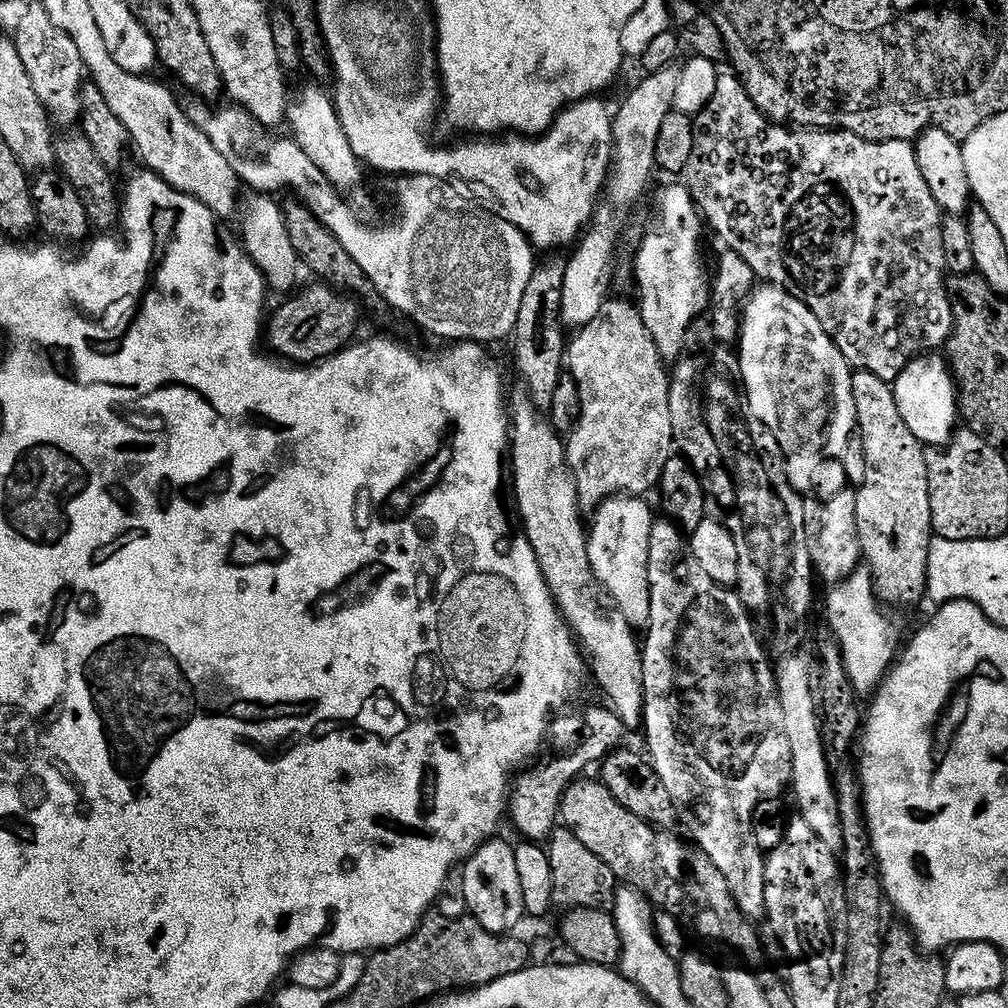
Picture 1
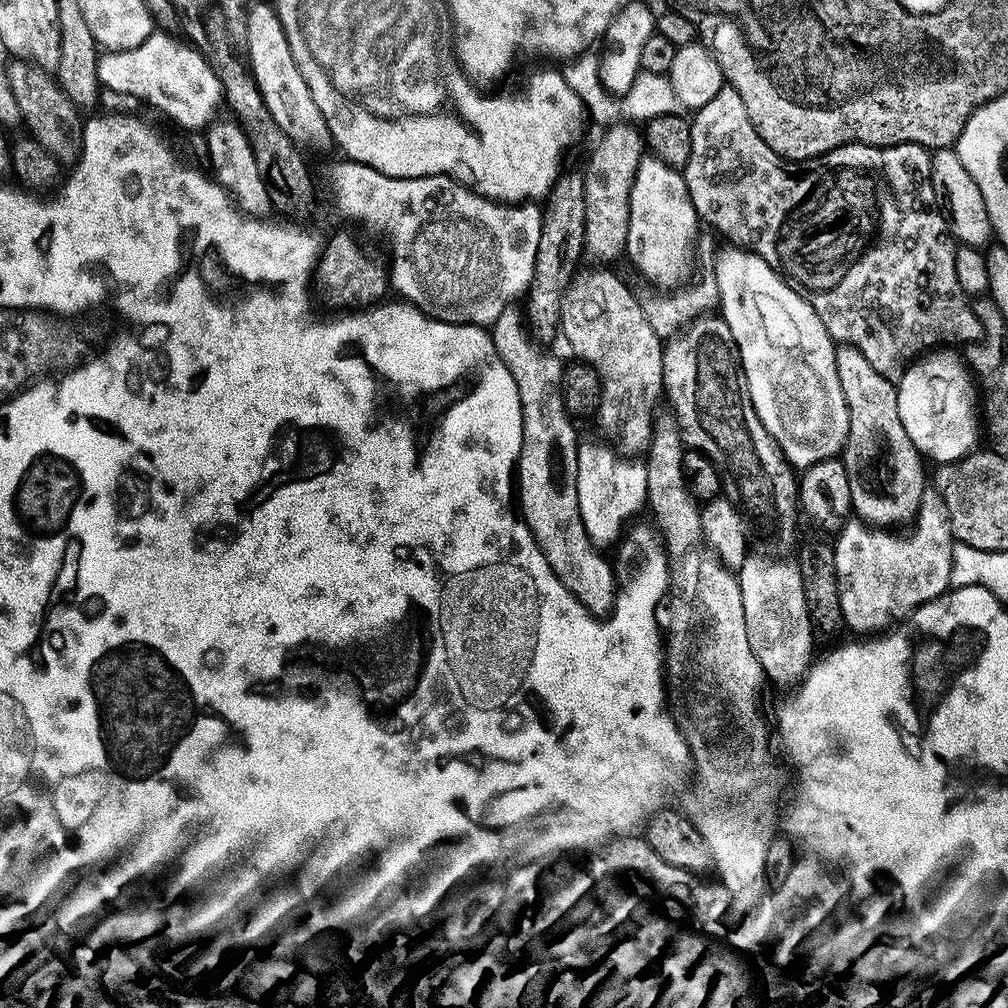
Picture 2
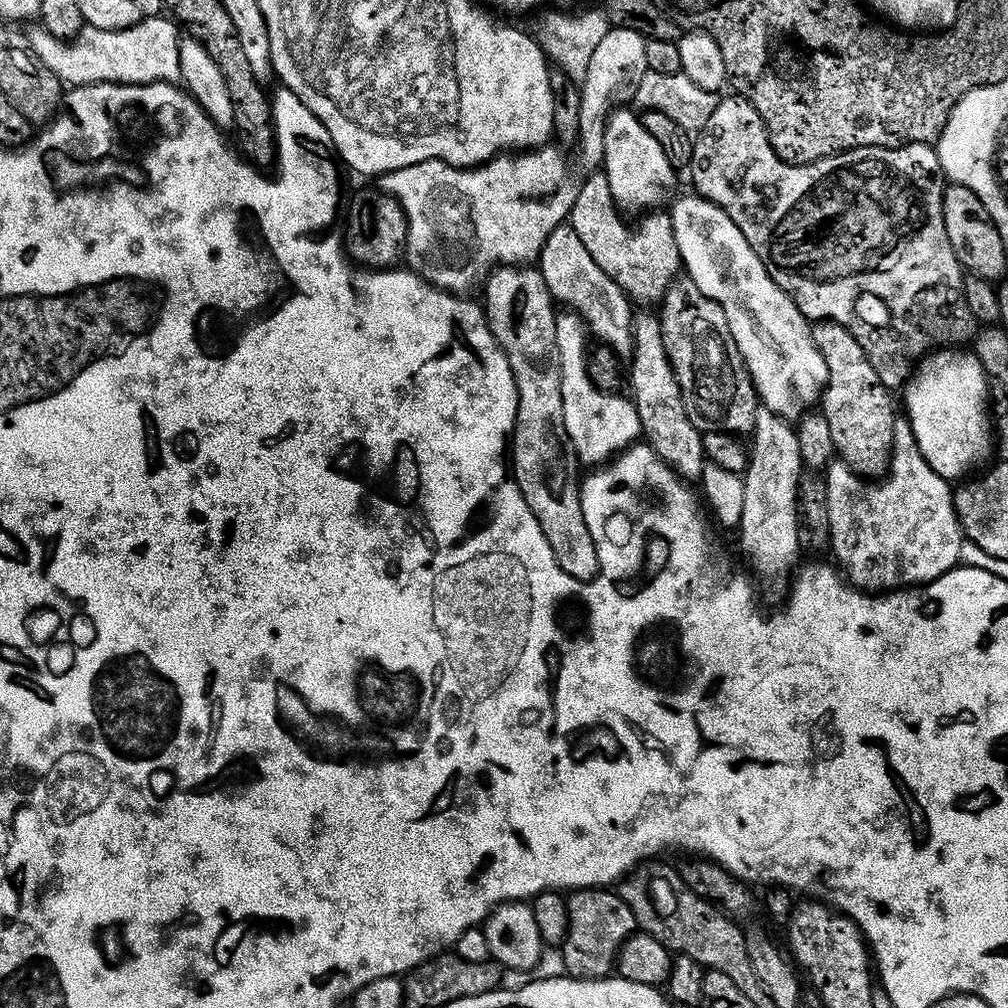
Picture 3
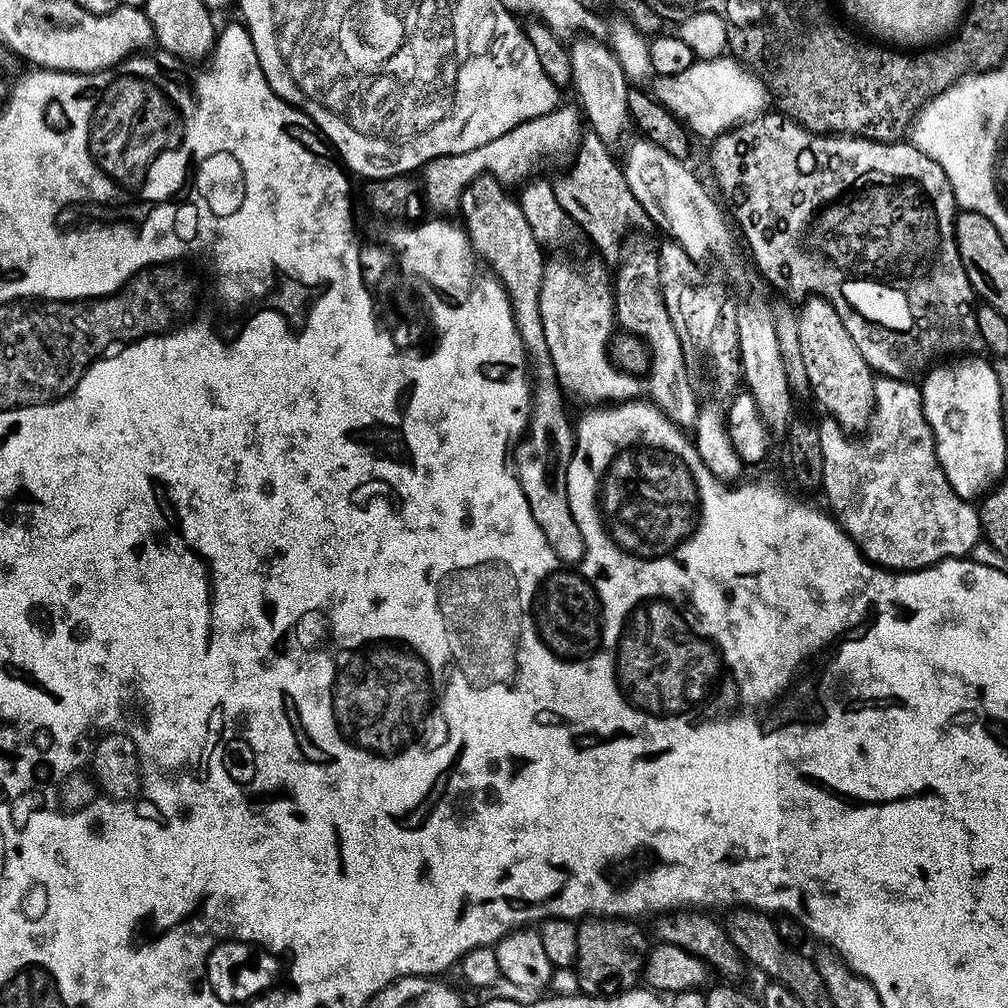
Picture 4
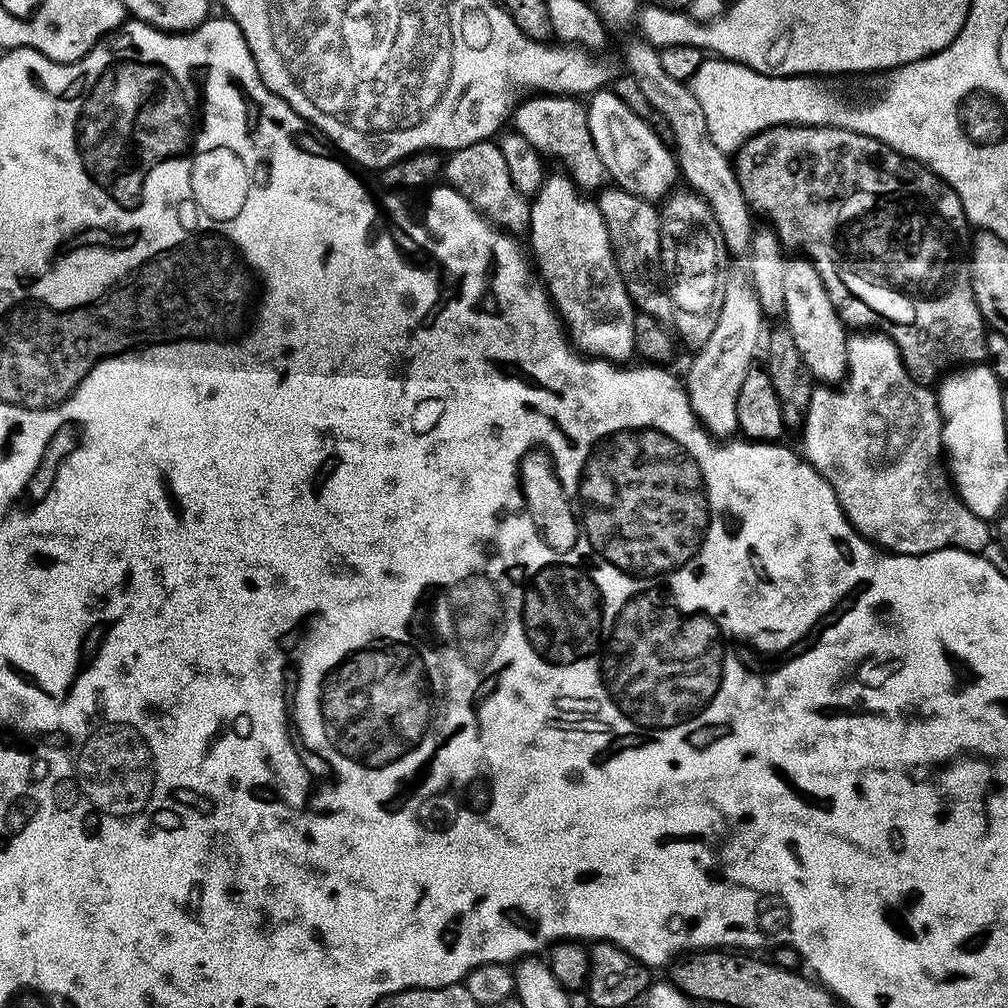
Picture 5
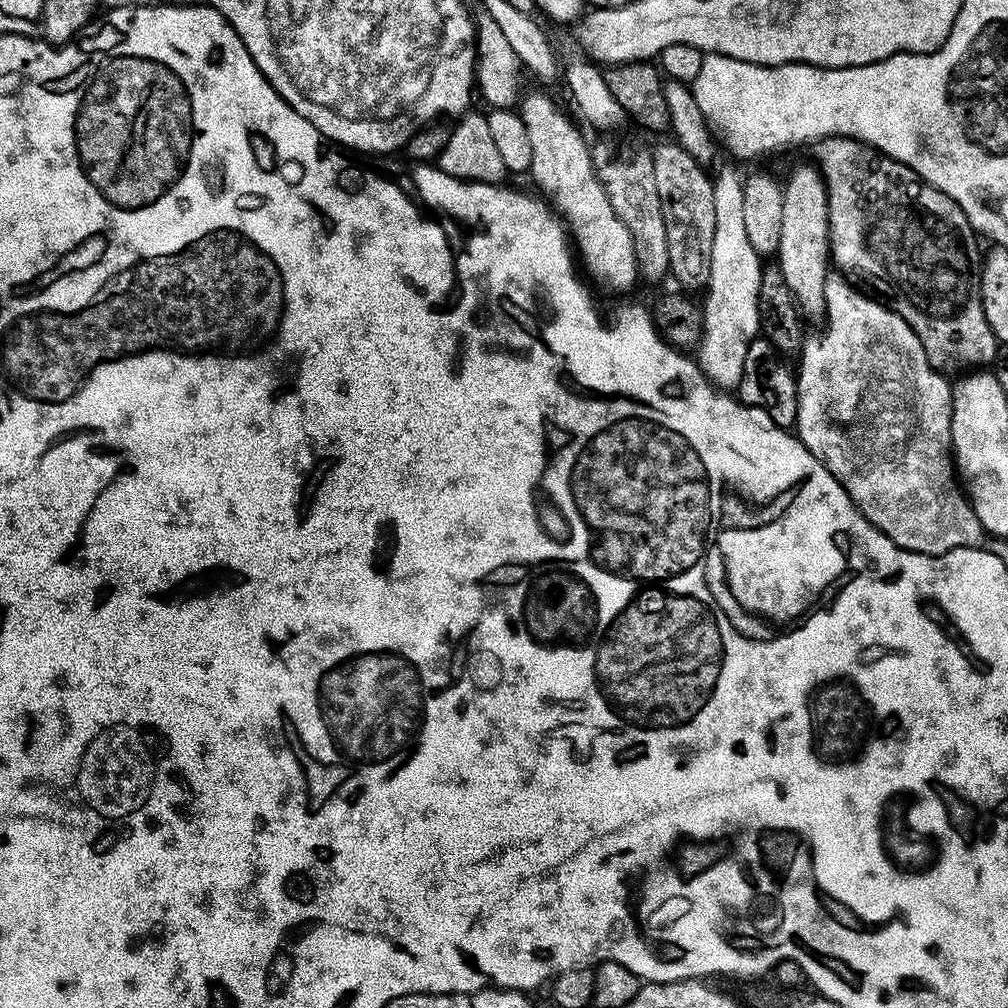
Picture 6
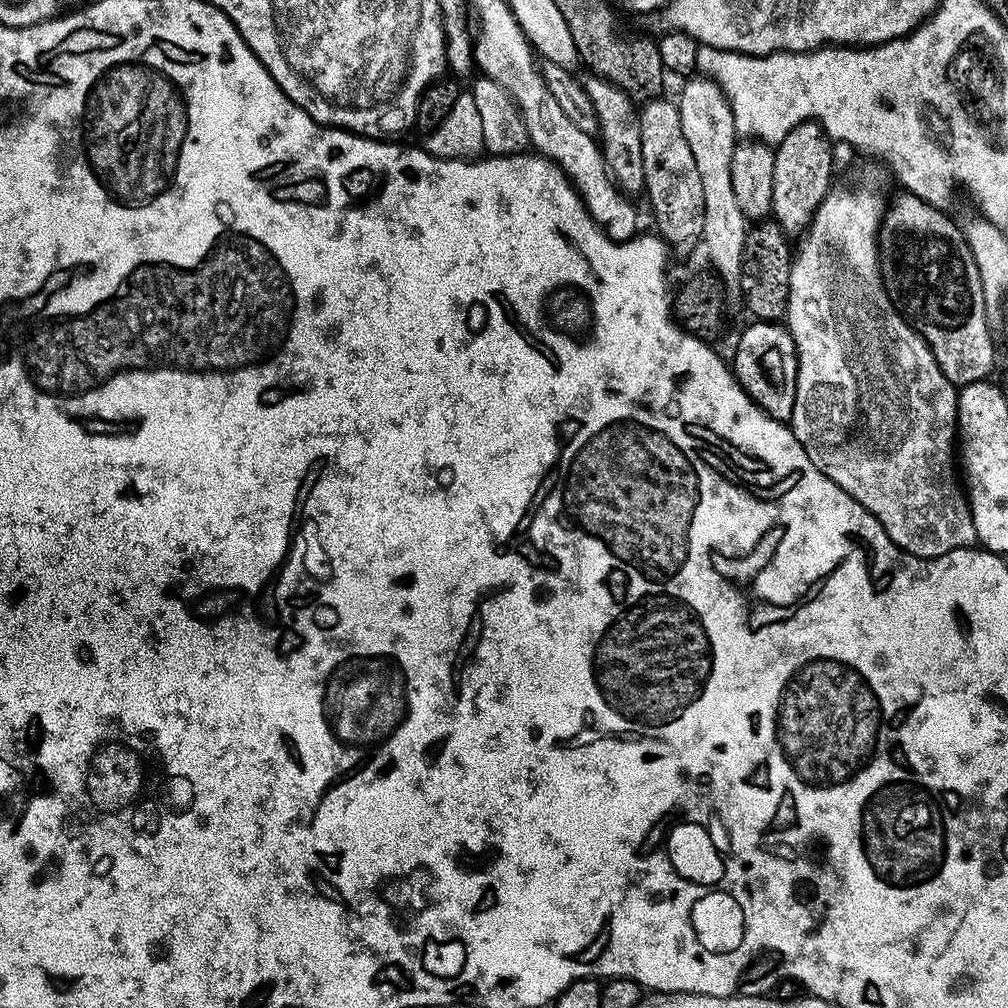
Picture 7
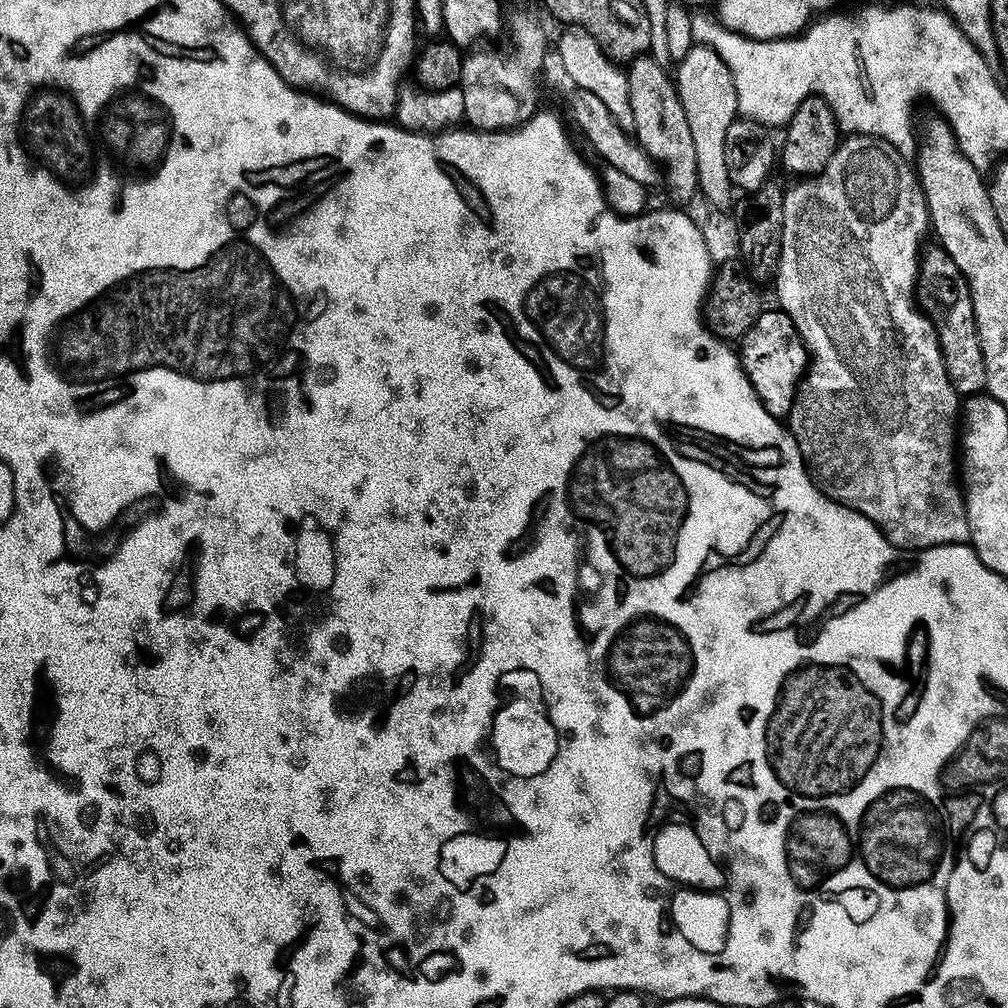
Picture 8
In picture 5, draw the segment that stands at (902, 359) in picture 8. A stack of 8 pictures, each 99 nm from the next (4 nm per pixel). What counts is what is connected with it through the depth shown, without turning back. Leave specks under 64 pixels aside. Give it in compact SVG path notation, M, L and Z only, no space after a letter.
M864 330L859 334L852 334L848 337L848 374L844 377L839 386L816 386L810 394L810 406L804 415L804 448L802 455L826 482L834 490L846 518L853 524L860 535L871 540L873 544L879 546L885 553L898 556L921 556L937 552L943 548L960 548L964 552L983 553L989 547L988 532L990 536L989 521L978 518L960 500L960 495L950 479L950 473L946 467L946 457L944 454L944 439L942 438L942 418L940 417L940 407L936 401L936 393L929 385L920 384L908 373L906 366L900 357L898 346L889 336L884 335L879 330Z

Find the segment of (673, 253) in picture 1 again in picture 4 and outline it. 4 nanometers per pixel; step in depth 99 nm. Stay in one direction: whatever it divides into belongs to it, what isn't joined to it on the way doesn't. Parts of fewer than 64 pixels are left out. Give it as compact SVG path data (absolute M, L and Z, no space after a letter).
M584 34L581 40L571 41L568 53L572 67L571 87L576 88L580 95L578 101L583 115L590 123L591 131L597 132L605 142L613 142L624 132L624 127L629 127L628 93L630 82L624 77L622 66L618 58L612 53L611 47L603 39L593 38Z

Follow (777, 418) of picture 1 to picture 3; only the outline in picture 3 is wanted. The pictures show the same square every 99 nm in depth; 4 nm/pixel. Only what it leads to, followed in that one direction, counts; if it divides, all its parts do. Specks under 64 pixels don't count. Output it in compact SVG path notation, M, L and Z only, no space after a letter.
M695 194L680 196L674 200L671 201L673 204L670 209L672 229L687 279L691 280L698 291L706 294L706 298L722 306L722 314L726 314L730 334L734 334L734 342L742 354L745 368L748 369L748 377L756 387L759 403L783 420L799 421L815 405L812 403L815 400L817 403L823 397L824 388L828 385L826 362L812 337L813 325L800 313L796 303L776 285L774 278L770 278L766 266L758 258L758 254L754 254L750 242L746 242L742 230L734 226L734 222L717 204Z

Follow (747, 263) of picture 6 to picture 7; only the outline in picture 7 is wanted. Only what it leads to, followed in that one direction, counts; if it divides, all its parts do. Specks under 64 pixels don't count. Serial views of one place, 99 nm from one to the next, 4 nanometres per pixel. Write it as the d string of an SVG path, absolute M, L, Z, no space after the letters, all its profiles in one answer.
M696 74L683 81L678 107L682 118L682 134L686 134L686 146L694 153L694 163L702 178L702 194L706 197L703 247L708 247L711 267L725 285L736 286L740 282L740 263L746 234L750 227L744 219L738 201L734 199L734 185L730 178L730 158L734 158L734 146L738 133L734 126L734 114L730 102L715 80L704 74Z

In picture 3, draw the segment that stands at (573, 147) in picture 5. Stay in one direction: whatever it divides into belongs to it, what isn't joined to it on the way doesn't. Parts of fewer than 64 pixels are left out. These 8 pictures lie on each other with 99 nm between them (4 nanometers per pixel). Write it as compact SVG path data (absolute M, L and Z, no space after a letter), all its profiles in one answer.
M593 171L585 180L588 181L581 188L579 185L572 202L570 227L574 234L582 238L582 246L586 246L590 258L602 266L602 274L611 278L629 300L640 306L652 306L648 304L655 300L656 303L663 301L665 292L682 272L671 215L650 214L637 228L631 228L612 199L608 178L603 171Z

